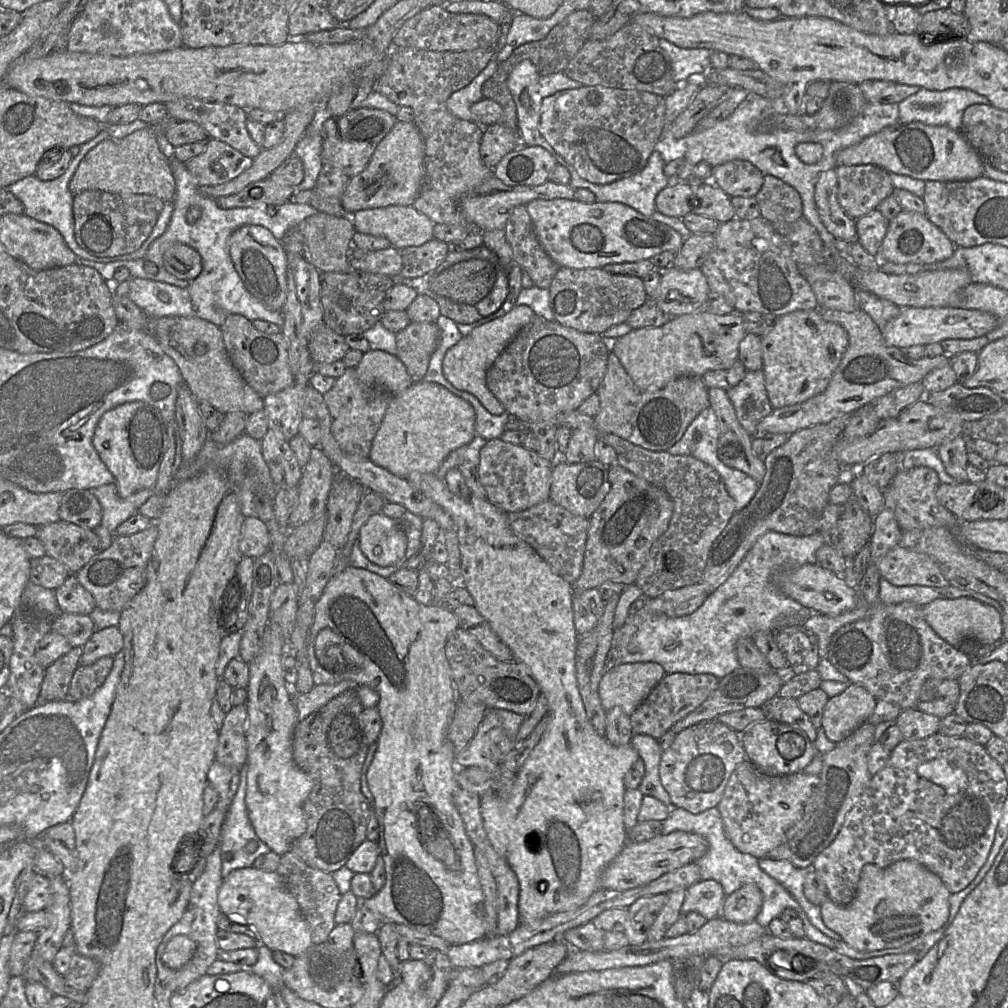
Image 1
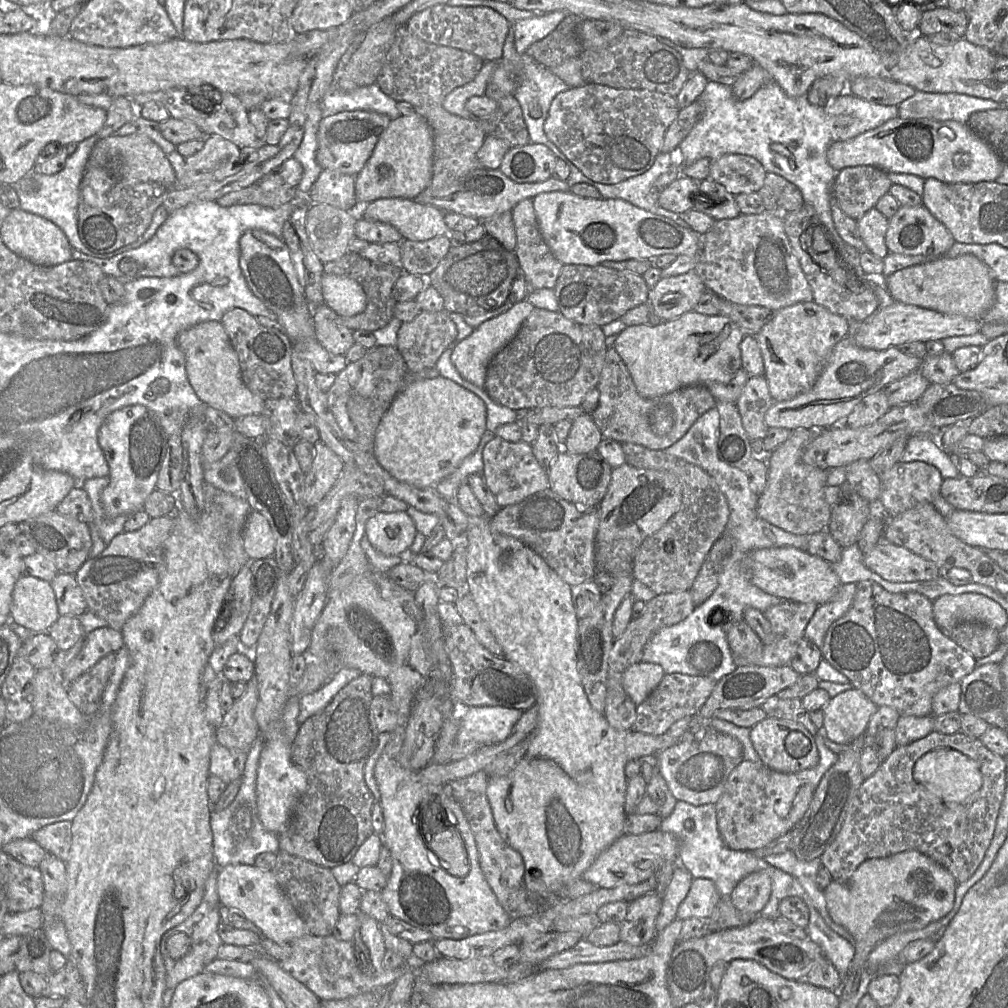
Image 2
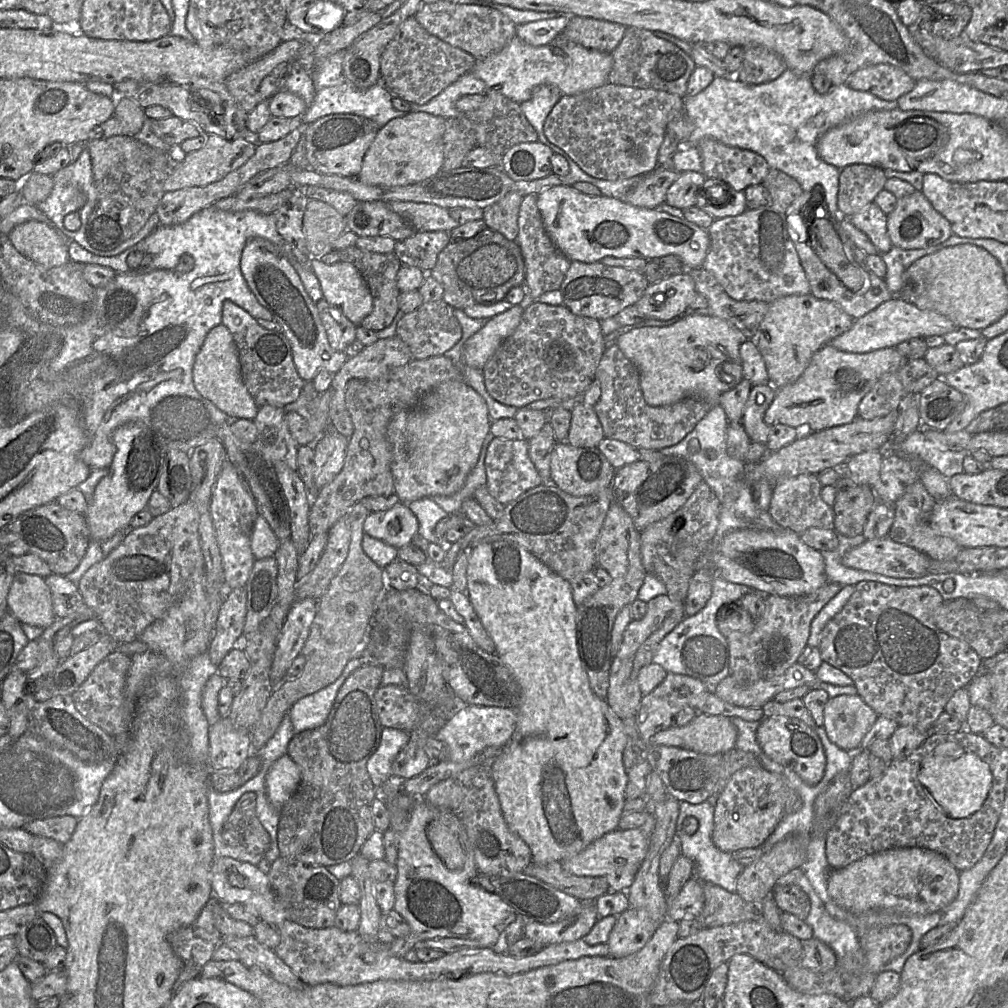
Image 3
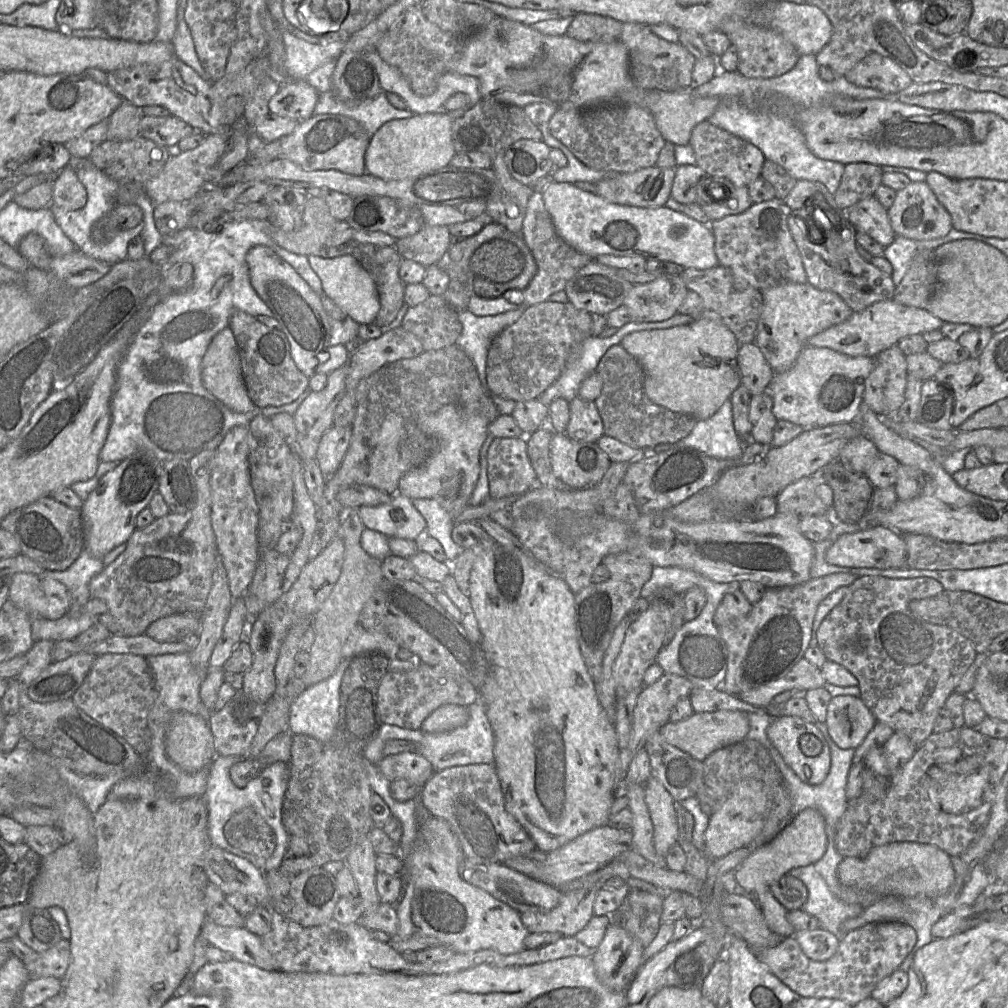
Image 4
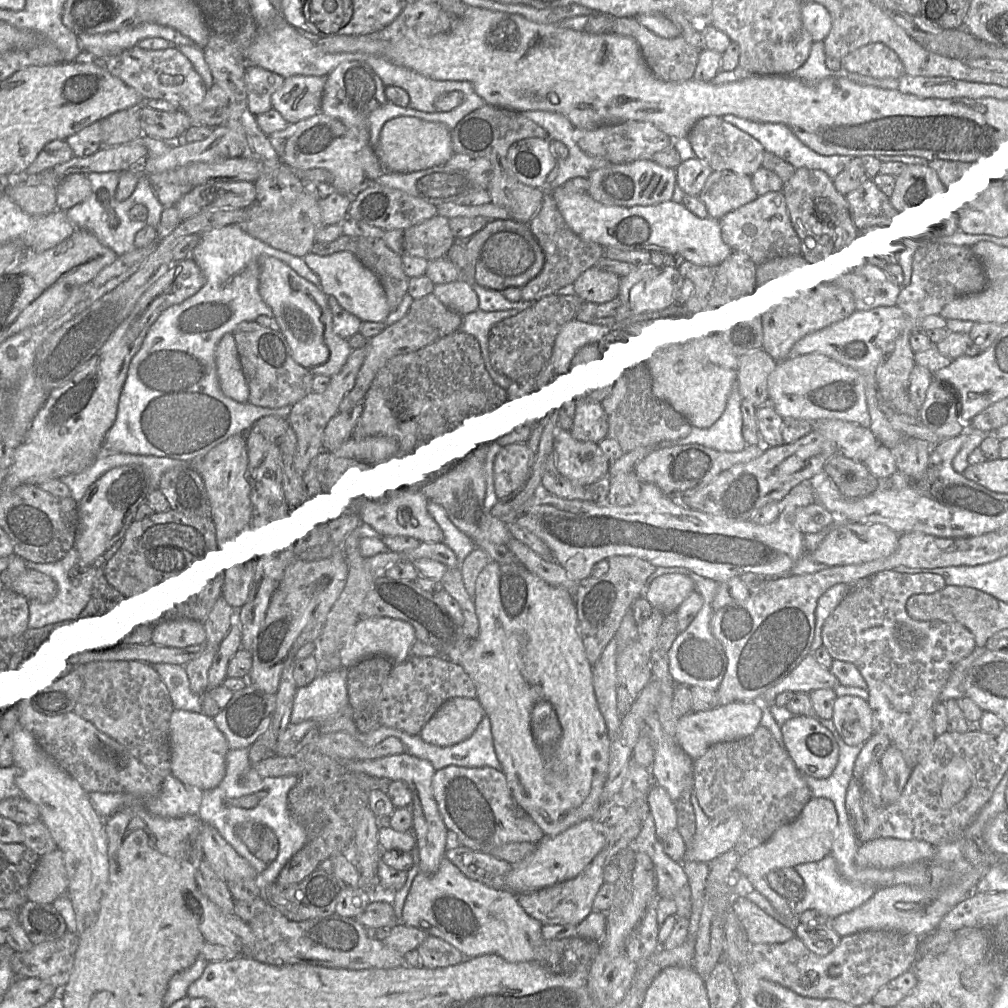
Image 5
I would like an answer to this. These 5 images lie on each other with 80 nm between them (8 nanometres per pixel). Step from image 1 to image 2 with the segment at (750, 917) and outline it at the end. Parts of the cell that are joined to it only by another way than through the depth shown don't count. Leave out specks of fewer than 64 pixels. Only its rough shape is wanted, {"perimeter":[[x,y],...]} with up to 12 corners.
{"perimeter":[[769,873],[743,878],[728,897],[759,915],[770,897]]}

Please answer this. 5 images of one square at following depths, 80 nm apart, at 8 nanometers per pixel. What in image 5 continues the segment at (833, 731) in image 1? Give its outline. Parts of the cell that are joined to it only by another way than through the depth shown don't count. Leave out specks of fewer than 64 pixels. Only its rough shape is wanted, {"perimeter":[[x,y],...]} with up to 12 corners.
{"perimeter":[[835,700],[832,721],[843,741],[862,745],[874,731],[868,700]]}

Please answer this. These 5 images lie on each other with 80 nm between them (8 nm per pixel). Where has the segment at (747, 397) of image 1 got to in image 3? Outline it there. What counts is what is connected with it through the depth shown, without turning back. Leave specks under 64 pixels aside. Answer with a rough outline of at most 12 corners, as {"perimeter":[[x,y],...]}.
{"perimeter":[[770,384],[754,385],[742,425],[752,442],[766,444],[764,421],[775,398]]}

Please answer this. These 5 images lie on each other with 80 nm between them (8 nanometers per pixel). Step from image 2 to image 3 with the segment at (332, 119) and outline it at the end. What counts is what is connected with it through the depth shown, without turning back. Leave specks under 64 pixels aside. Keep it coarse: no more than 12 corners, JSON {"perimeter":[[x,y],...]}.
{"perimeter":[[355,114],[304,124],[309,167],[357,178],[379,130]]}

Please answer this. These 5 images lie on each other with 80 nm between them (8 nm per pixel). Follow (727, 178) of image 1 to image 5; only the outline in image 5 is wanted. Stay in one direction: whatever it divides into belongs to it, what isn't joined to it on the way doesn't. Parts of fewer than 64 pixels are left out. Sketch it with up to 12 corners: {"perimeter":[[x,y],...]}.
{"perimeter":[[721,116],[688,134],[696,158],[713,171],[752,176],[764,146]]}

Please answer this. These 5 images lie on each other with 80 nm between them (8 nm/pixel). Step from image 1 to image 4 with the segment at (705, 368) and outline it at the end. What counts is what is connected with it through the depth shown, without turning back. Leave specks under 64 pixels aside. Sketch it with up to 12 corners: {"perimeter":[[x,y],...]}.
{"perimeter":[[695,318],[632,332],[653,403],[698,421],[741,385],[740,344]]}

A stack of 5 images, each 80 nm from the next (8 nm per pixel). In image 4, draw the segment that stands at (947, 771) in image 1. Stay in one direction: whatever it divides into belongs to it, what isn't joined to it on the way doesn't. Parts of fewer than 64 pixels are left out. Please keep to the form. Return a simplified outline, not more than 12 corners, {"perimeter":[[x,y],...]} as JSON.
{"perimeter":[[932,766],[942,810],[977,808],[989,779],[984,768],[951,774]]}

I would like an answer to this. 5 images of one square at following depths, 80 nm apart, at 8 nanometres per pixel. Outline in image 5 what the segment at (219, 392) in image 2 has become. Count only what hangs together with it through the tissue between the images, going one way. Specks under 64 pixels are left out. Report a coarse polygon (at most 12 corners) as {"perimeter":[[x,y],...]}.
{"perimeter":[[232,333],[218,342],[222,392],[247,402],[249,389]]}

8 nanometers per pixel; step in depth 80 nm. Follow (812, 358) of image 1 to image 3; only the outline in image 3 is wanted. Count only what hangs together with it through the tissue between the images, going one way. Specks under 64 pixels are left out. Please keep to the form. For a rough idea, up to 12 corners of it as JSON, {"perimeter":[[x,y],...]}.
{"perimeter":[[812,294],[784,296],[752,338],[769,383],[795,382],[854,319]]}

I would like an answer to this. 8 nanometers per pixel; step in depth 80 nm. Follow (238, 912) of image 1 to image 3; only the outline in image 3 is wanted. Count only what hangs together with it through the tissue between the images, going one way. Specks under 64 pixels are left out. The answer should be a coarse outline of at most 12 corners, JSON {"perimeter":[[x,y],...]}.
{"perimeter":[[214,855],[215,899],[239,903],[260,921],[287,920],[267,873]]}

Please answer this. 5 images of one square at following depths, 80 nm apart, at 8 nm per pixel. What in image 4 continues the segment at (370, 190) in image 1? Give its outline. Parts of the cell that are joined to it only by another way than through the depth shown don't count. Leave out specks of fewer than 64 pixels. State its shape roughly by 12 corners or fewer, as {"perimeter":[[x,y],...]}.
{"perimeter":[[448,113],[386,122],[371,137],[366,172],[403,180],[455,156]]}

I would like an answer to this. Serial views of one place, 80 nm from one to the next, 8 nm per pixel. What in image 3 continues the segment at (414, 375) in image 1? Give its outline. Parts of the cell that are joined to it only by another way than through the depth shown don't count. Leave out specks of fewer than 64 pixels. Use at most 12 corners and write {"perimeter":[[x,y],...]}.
{"perimeter":[[442,299],[405,314],[396,333],[413,359],[444,355],[460,340]]}

